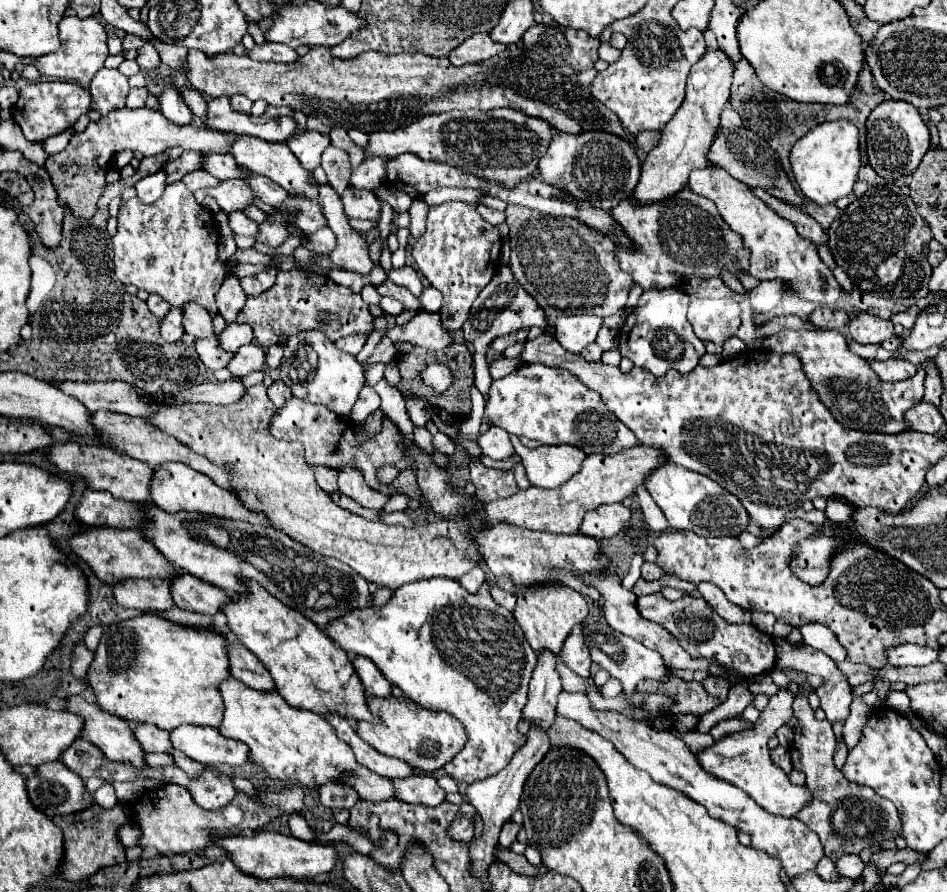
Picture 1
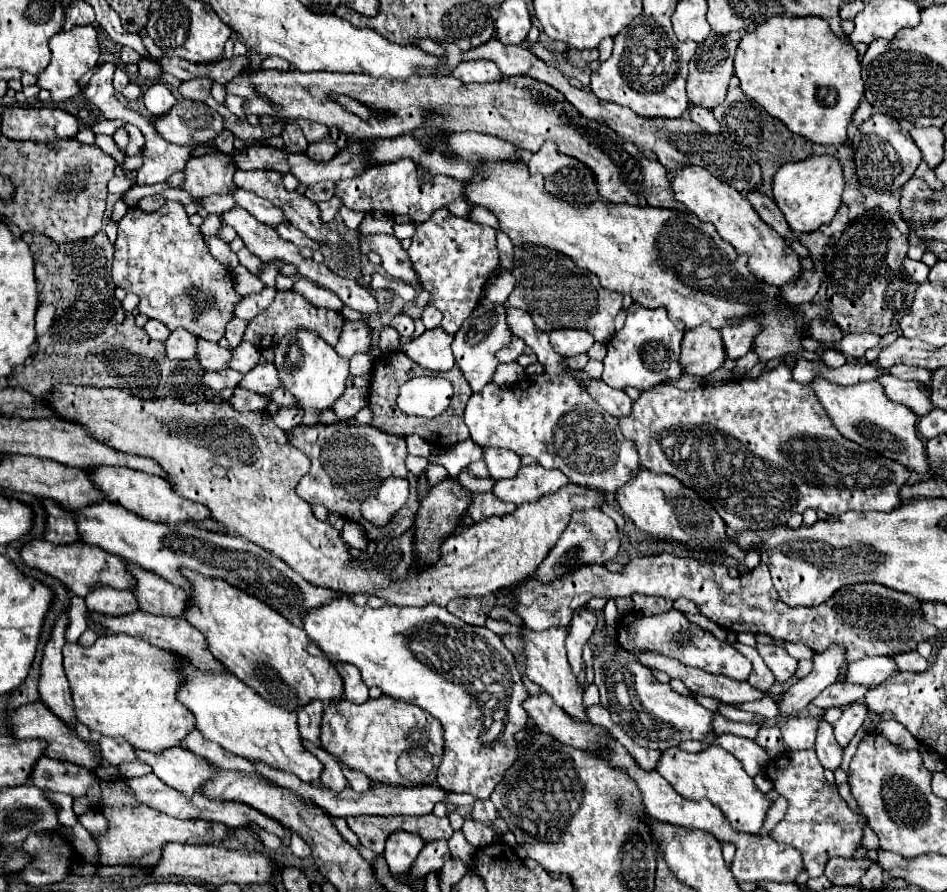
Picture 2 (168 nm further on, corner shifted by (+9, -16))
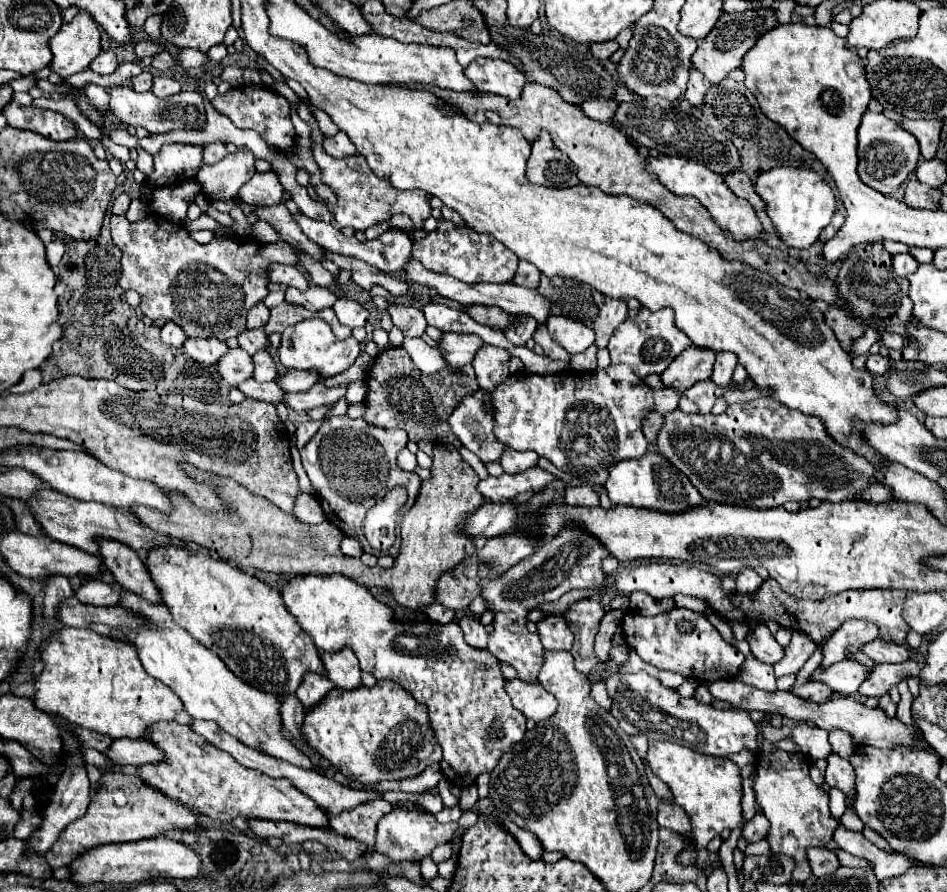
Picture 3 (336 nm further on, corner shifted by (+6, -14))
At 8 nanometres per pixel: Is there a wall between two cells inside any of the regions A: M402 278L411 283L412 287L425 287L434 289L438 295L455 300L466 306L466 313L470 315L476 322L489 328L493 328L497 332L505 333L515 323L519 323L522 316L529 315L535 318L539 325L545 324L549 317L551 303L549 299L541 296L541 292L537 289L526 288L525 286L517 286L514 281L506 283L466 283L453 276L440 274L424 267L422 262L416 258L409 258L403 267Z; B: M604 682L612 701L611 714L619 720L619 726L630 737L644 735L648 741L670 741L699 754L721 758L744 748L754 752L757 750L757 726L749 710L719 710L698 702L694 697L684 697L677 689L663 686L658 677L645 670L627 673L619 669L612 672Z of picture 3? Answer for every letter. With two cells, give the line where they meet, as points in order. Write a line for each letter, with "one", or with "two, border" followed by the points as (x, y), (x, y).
A: two, border (466, 307), (473, 304), (497, 305), (510, 313), (521, 316)
B: one

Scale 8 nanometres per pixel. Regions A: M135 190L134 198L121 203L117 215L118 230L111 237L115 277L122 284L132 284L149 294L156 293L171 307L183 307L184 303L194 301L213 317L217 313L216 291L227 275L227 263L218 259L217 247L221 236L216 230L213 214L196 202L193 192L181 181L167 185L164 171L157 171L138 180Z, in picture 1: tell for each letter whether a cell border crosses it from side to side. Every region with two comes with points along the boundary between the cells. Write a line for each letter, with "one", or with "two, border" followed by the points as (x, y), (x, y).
A: two, border (167, 185), (163, 189), (162, 194), (152, 203), (144, 203), (135, 196)

